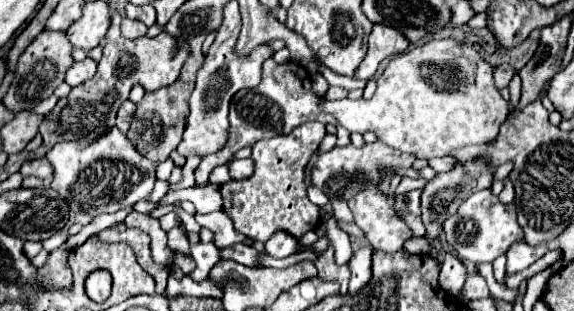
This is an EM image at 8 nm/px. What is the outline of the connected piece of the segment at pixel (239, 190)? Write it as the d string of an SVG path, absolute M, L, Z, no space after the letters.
M310 122L294 128L288 136L268 138L254 144L256 170L248 180L230 180L220 186L224 198L224 212L232 218L234 230L256 240L266 242L272 232L286 230L296 238L302 238L308 230L316 230L320 224L320 206L312 204L306 196L304 168L312 152L326 136L326 126Z

